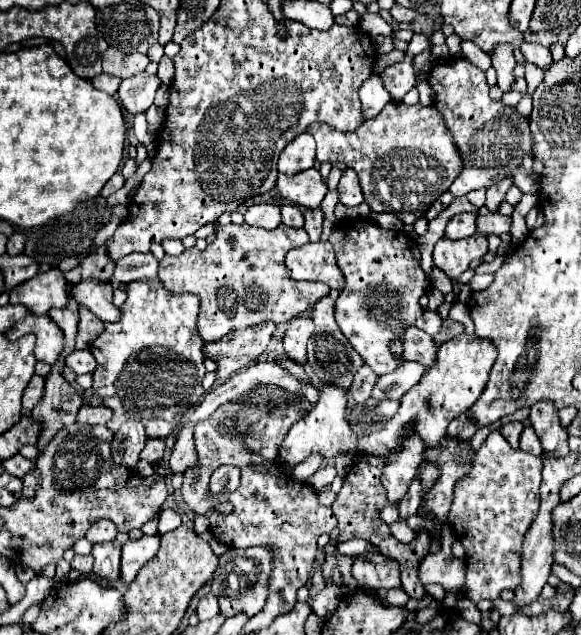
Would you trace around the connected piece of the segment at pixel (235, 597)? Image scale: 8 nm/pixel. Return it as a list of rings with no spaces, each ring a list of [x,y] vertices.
[[[251,547],[247,549],[231,548],[229,554],[225,556],[229,562],[235,562],[235,560],[243,560],[243,562],[249,562],[253,570],[249,570],[249,576],[245,572],[227,572],[229,568],[225,566],[227,560],[221,560],[217,572],[213,574],[213,580],[211,580],[211,590],[213,594],[219,598],[219,606],[221,606],[221,612],[227,614],[227,616],[235,616],[239,612],[245,612],[249,616],[255,616],[263,604],[265,604],[265,598],[267,598],[267,580],[269,580],[269,574],[271,574],[271,560],[269,560],[269,554],[265,550],[261,550],[261,547]]]

